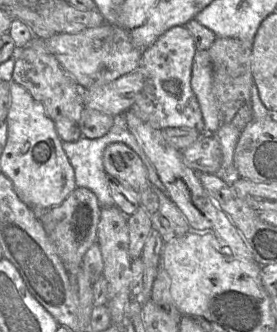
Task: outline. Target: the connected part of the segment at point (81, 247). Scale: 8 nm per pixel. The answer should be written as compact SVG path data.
M76 187L60 205L46 210L39 218L46 234L55 245L68 275L71 270L82 267L85 253L97 242L100 210L101 206L93 192L87 188Z

